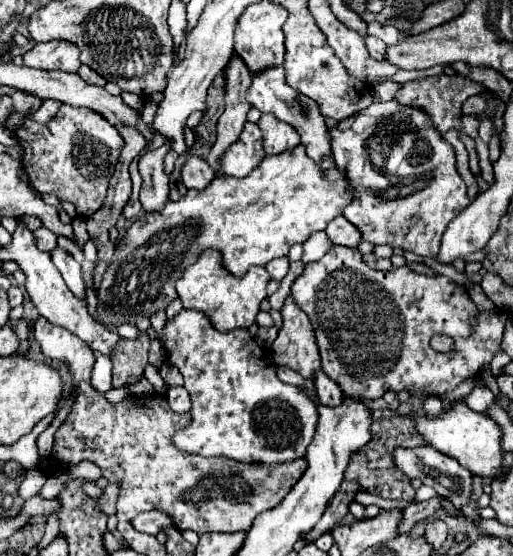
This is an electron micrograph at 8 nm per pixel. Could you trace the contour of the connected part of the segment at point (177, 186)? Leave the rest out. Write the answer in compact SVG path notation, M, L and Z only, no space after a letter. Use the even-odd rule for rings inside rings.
M178 162L176 170L170 174L170 200L180 200L188 192L188 188L180 180L180 166L182 162Z

